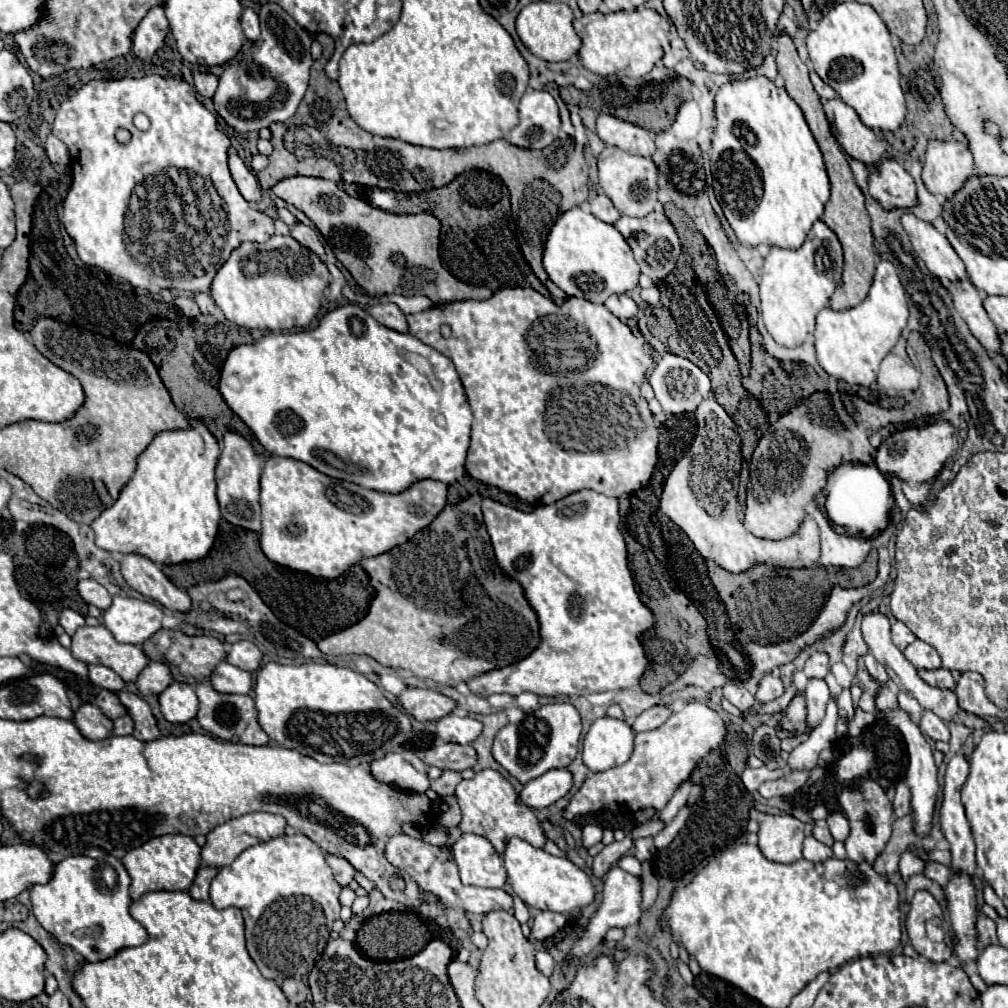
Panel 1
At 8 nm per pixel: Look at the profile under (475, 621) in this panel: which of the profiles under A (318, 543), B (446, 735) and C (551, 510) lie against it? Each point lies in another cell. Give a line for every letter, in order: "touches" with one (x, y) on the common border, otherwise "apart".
A: touches (406, 541)
B: apart
C: touches (522, 592)

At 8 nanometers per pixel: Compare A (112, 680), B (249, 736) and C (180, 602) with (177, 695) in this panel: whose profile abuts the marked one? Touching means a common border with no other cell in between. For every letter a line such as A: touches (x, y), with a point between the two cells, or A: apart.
A: apart
B: touches (198, 701)
C: apart

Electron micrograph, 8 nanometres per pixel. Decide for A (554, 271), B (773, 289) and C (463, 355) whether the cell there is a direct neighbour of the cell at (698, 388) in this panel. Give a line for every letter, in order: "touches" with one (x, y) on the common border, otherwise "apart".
A: apart
B: apart
C: touches (650, 369)

